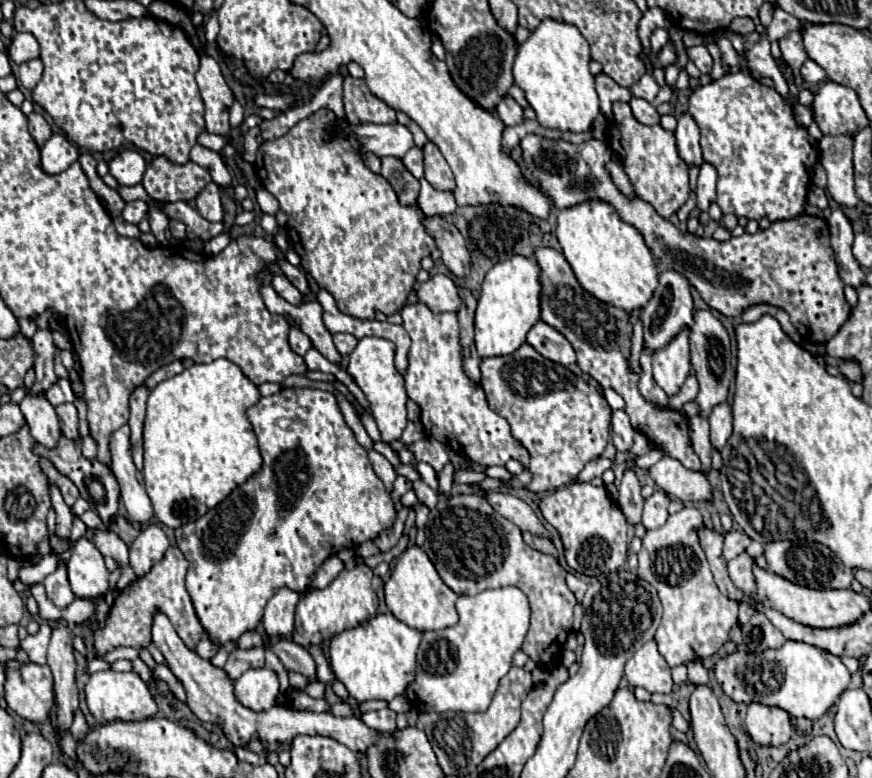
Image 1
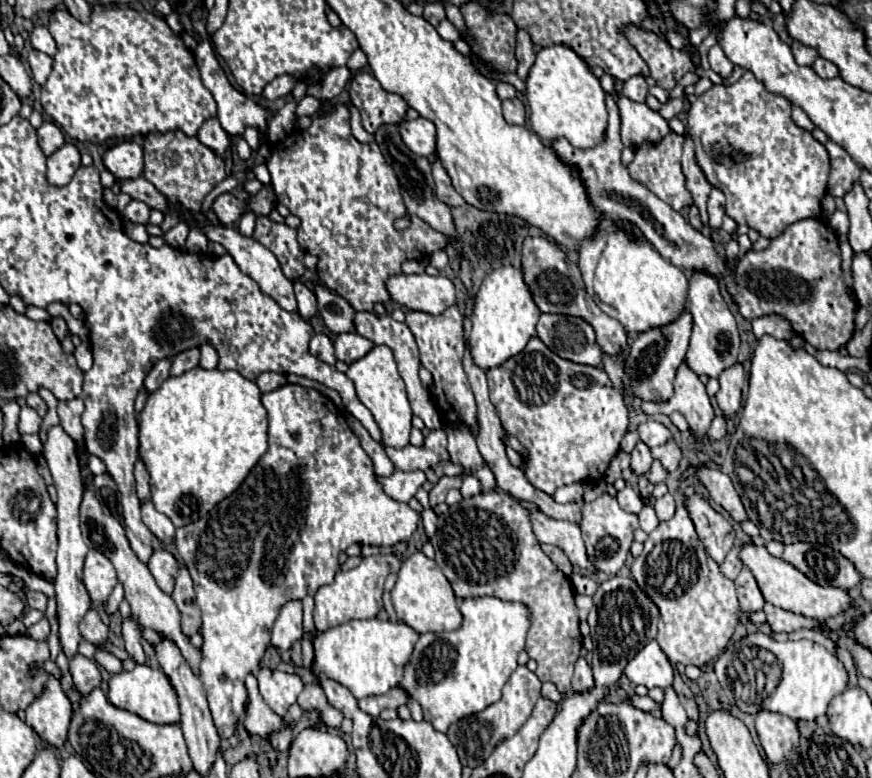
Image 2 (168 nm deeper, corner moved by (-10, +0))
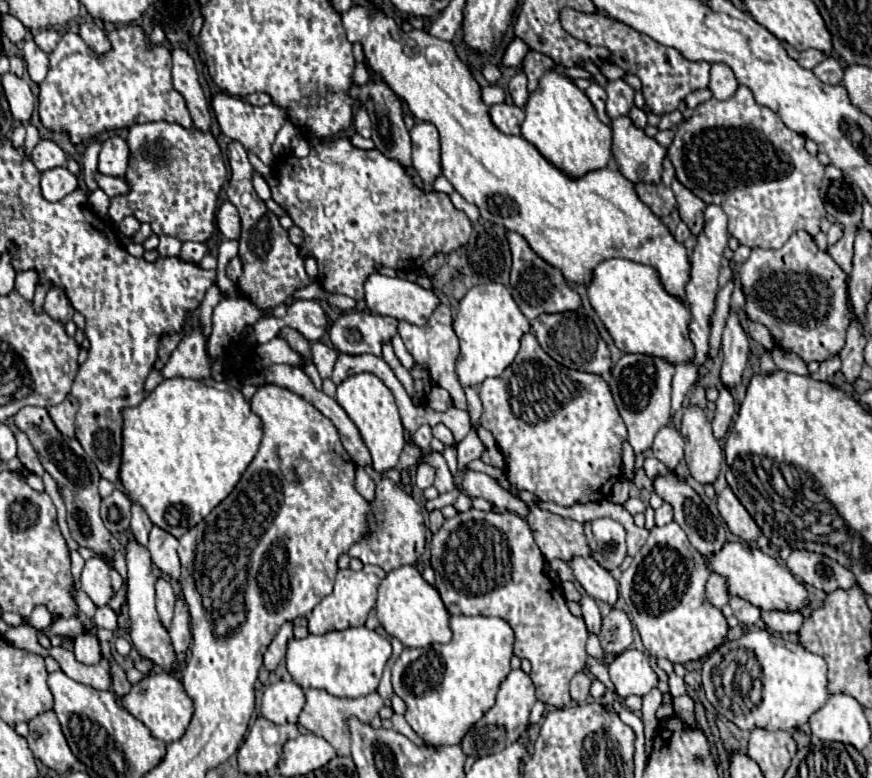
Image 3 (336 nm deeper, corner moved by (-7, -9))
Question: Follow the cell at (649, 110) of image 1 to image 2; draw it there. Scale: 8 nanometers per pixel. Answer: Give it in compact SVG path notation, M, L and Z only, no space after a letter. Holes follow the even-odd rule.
M614 78L618 95L617 105L621 111L621 141L625 147L637 149L645 143L659 143L671 129L667 121L651 111L645 103L635 103L622 94L623 82Z

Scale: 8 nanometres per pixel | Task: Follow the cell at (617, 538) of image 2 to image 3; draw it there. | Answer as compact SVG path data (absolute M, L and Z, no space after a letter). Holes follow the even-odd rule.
M598 518L584 522L588 534L588 546L592 558L606 570L614 570L626 556L626 532L624 526L612 518Z

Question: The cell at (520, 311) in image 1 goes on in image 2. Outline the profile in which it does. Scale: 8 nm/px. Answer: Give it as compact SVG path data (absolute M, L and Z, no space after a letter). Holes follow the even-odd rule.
M499 267L489 273L475 299L471 313L471 333L469 333L469 351L477 367L493 369L517 355L527 341L535 335L535 325L541 311L531 299L531 293L523 281L523 275L515 267Z

